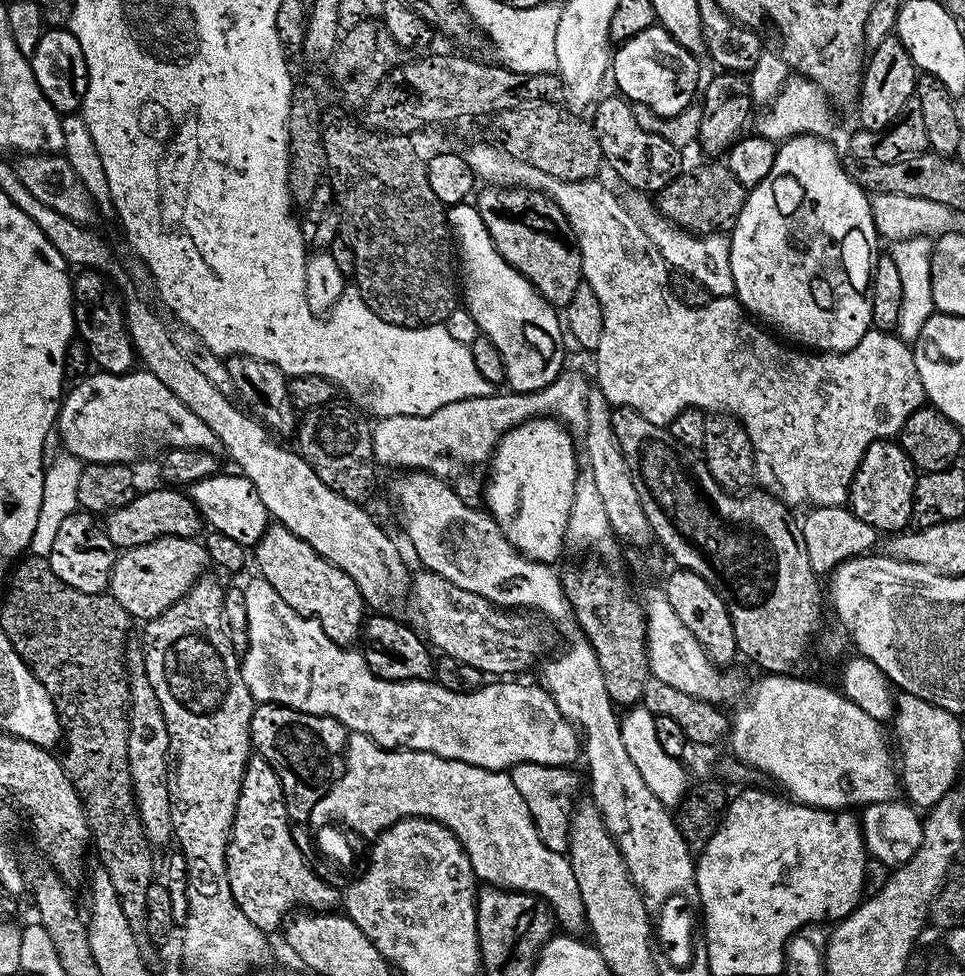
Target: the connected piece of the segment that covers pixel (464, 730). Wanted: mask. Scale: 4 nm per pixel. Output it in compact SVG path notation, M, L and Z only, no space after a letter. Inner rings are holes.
M262 578L255 579L243 585L248 648L240 661L240 673L253 701L261 704L284 704L294 710L329 716L343 724L349 732L366 734L382 748L429 752L431 756L466 762L470 766L482 766L491 772L511 770L518 764L548 764L552 768L558 768L571 765L571 760L581 755L582 740L577 729L560 721L561 714L552 700L551 692L539 683L488 682L473 692L455 692L446 690L432 680L380 680L372 673L370 666L366 666L359 651L335 644L324 633L318 621L298 614L290 606L286 606L286 602L278 598L278 590L274 590L270 582Z

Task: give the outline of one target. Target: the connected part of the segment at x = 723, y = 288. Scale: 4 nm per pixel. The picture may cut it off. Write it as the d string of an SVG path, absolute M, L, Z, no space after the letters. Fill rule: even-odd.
M635 190L627 194L629 196L625 195L622 200L624 209L628 211L630 218L634 218L634 222L638 222L642 234L646 234L646 238L650 238L654 246L658 246L669 269L685 272L690 278L697 279L702 286L706 287L706 290L710 290L715 299L735 295L734 276L730 269L731 237L727 233L699 235L695 232L688 232L685 228L680 228L674 222L667 220L659 212L651 195Z

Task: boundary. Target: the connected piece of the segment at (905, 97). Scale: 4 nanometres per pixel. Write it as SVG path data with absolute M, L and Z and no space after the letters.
M895 34L884 36L882 42L878 42L871 49L862 68L860 97L854 105L854 113L860 119L859 127L871 132L881 132L891 126L896 115L914 99L917 79L918 69L907 46Z

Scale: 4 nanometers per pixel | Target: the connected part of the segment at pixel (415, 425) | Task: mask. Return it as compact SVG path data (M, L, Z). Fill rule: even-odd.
M565 370L554 383L537 392L503 391L493 391L491 396L462 398L428 416L398 414L379 417L372 424L373 460L380 466L389 464L395 470L419 470L431 472L439 478L452 478L458 472L456 464L476 466L472 464L480 464L483 460L485 463L501 436L529 418L555 418L572 430L582 430L586 426L590 380L580 372Z

